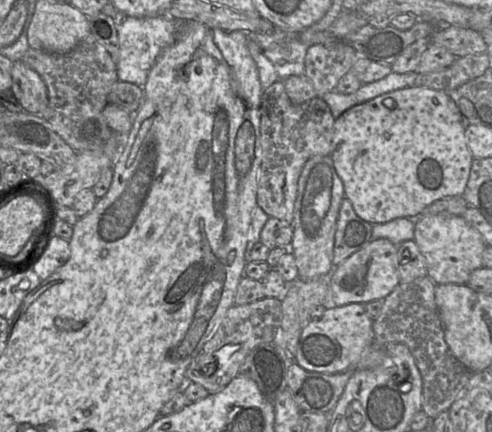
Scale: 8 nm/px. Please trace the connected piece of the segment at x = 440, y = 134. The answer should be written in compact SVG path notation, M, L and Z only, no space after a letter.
M410 86L390 91L367 102L355 105L343 112L334 122L330 156L335 170L342 180L345 197L350 200L356 214L371 224L386 223L402 217L415 219L420 216L427 206L436 200L452 196L462 196L474 159L467 145L464 119L455 100L445 91L424 86Z

